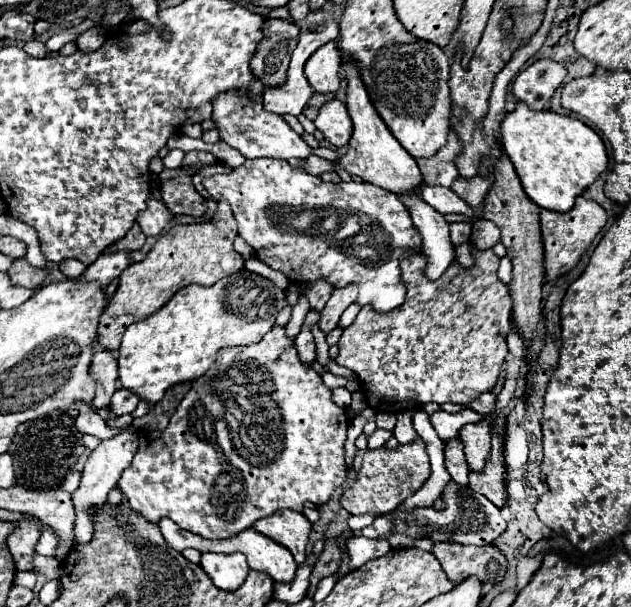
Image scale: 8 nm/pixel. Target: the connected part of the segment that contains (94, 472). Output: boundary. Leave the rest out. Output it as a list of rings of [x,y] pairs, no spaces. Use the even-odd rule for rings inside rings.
[[[129,426],[123,429],[119,434],[101,442],[89,456],[89,460],[85,462],[83,468],[83,476],[81,476],[81,484],[79,488],[73,492],[73,502],[75,502],[75,512],[77,512],[77,520],[75,520],[75,544],[77,542],[89,542],[93,536],[93,518],[89,514],[91,508],[95,506],[103,506],[107,502],[107,494],[113,486],[117,486],[119,482],[119,474],[131,464],[133,456],[139,447],[139,429]]]

